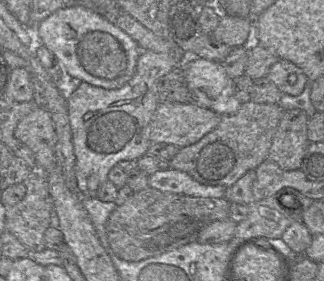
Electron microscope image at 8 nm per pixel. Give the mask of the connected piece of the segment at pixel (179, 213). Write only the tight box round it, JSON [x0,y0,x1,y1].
[106,186,229,262]

